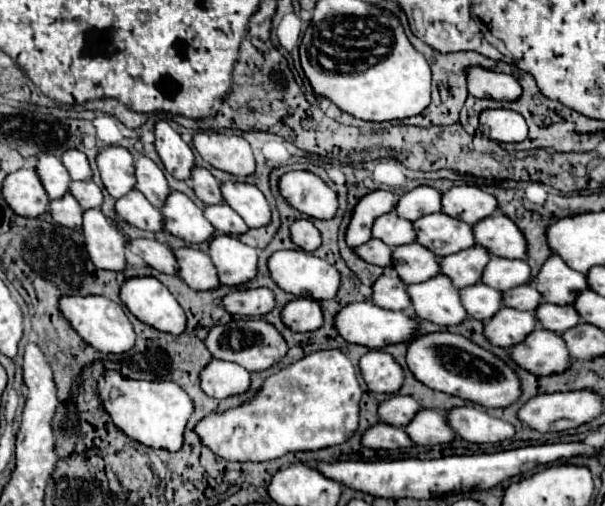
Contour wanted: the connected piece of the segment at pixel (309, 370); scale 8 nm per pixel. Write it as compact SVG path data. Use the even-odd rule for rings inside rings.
M319 350L301 358L289 368L283 368L281 372L269 376L259 394L251 402L231 408L223 414L205 416L197 424L195 432L199 434L205 446L209 446L217 456L225 460L265 462L281 458L289 452L321 450L347 442L359 428L359 400L361 400L361 386L357 382L357 374L351 360L339 350Z

